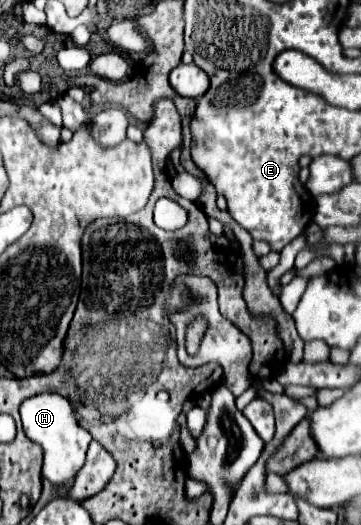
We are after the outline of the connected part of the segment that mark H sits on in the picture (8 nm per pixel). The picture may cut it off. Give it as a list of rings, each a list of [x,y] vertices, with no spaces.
[[[44,392],[23,401],[19,412],[25,434],[33,442],[41,442],[43,446],[43,452],[45,452],[43,478],[47,478],[55,486],[63,486],[75,480],[75,476],[79,474],[79,468],[83,468],[83,460],[87,456],[91,434],[77,424],[69,400],[57,393]]]

